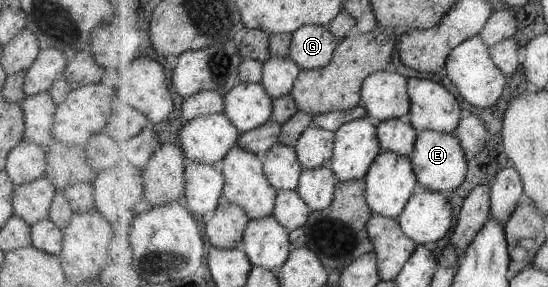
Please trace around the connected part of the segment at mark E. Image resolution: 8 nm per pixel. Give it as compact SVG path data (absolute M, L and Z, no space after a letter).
M434 130L420 131L410 159L414 164L418 182L432 191L443 191L449 194L467 176L466 152L463 150L460 138L454 133L444 133Z

